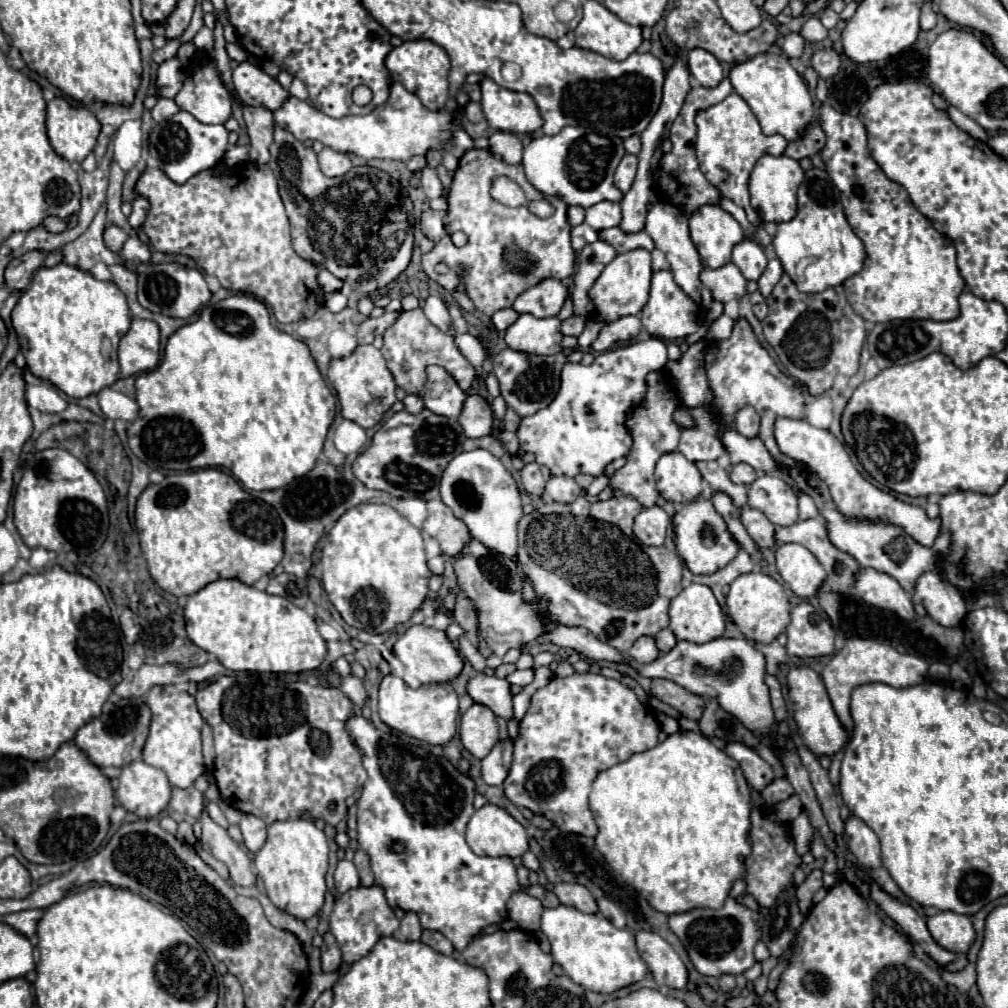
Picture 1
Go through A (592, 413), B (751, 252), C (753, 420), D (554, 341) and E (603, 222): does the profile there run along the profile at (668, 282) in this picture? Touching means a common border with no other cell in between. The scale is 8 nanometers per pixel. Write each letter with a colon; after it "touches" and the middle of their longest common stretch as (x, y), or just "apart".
A: touches (655, 336)
B: apart
C: apart
D: apart
E: apart

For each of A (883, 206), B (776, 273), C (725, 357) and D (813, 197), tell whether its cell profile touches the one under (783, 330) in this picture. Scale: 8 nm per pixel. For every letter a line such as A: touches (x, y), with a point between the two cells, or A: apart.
A: touches (852, 307)
B: touches (775, 285)
C: touches (789, 375)
D: touches (809, 292)

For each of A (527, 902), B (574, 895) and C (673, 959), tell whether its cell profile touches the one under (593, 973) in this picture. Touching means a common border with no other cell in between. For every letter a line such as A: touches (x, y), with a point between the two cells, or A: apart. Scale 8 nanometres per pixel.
A: touches (540, 921)
B: touches (578, 909)
C: touches (641, 955)

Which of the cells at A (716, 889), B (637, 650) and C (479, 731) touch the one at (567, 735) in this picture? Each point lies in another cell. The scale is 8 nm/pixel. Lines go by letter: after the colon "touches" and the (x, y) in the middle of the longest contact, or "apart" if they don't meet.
A: touches (597, 776)
B: apart
C: apart

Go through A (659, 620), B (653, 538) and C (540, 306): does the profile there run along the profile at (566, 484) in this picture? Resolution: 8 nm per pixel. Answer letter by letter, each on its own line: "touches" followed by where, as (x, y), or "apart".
A: touches (566, 502)
B: apart
C: apart

